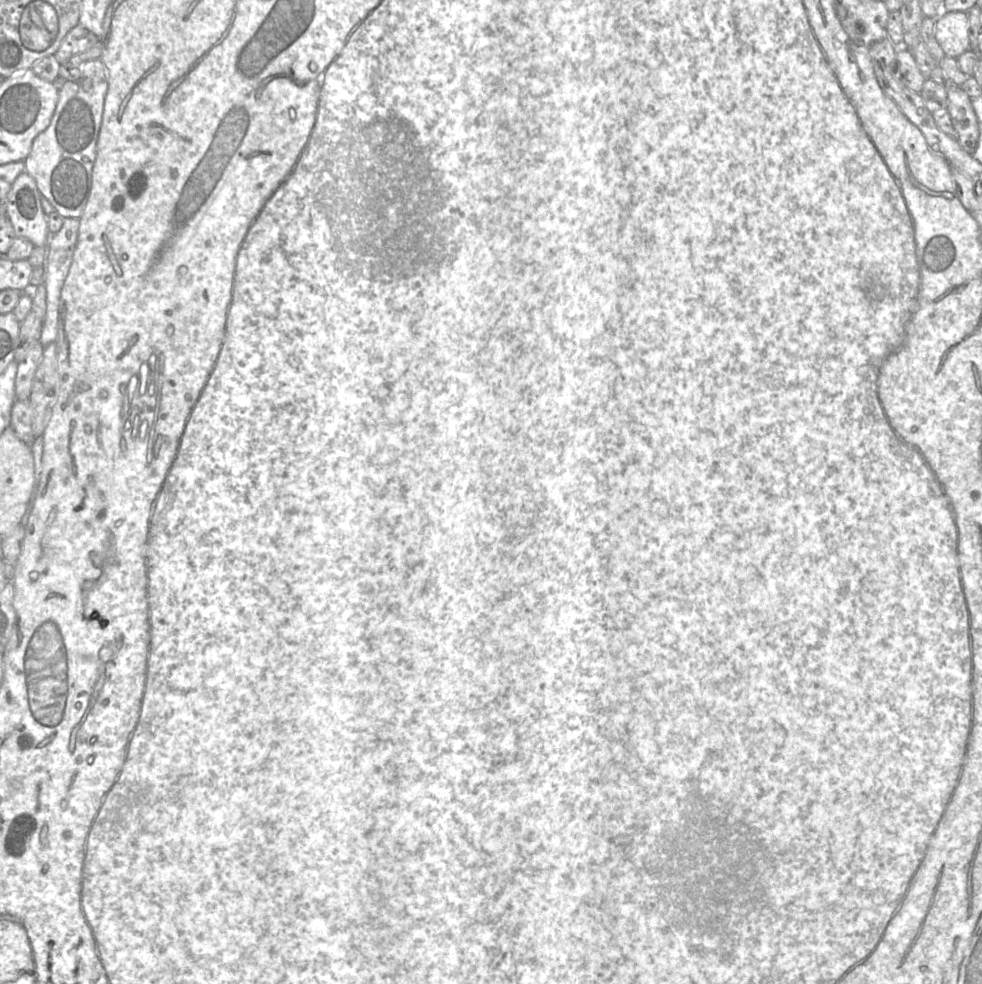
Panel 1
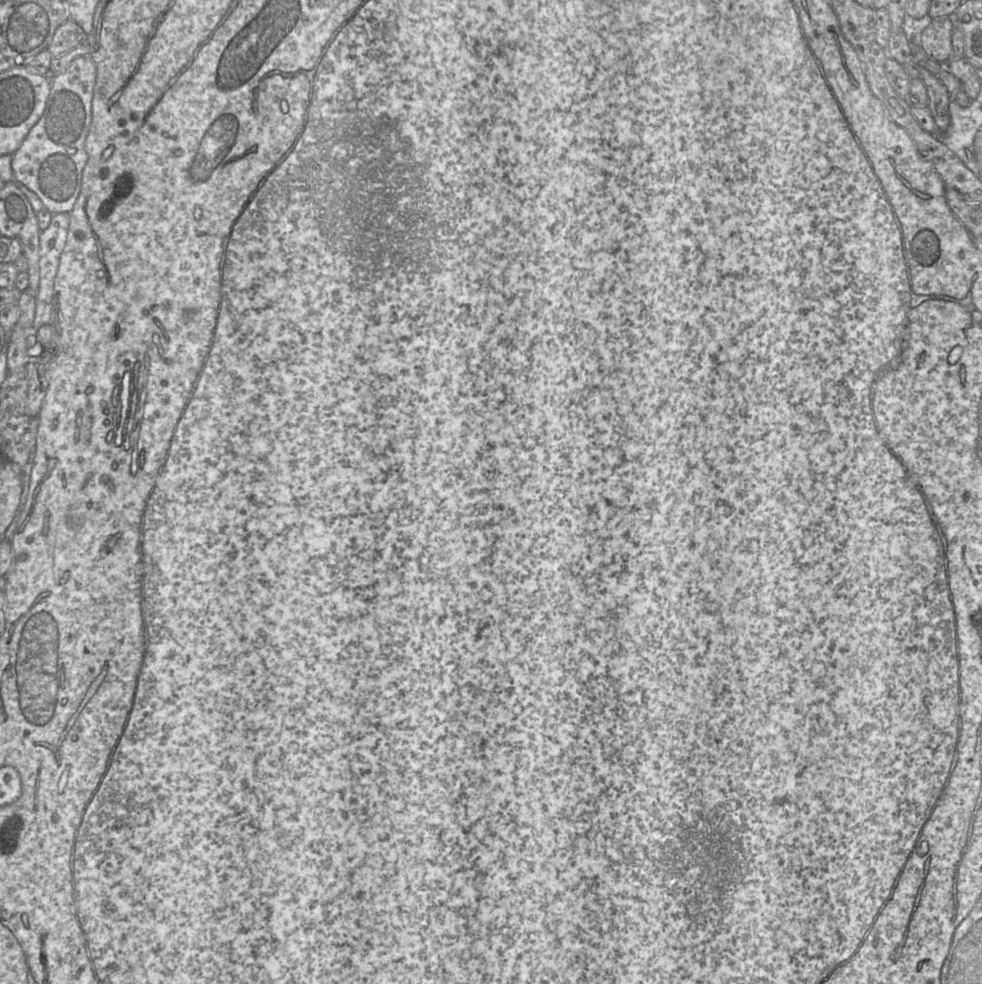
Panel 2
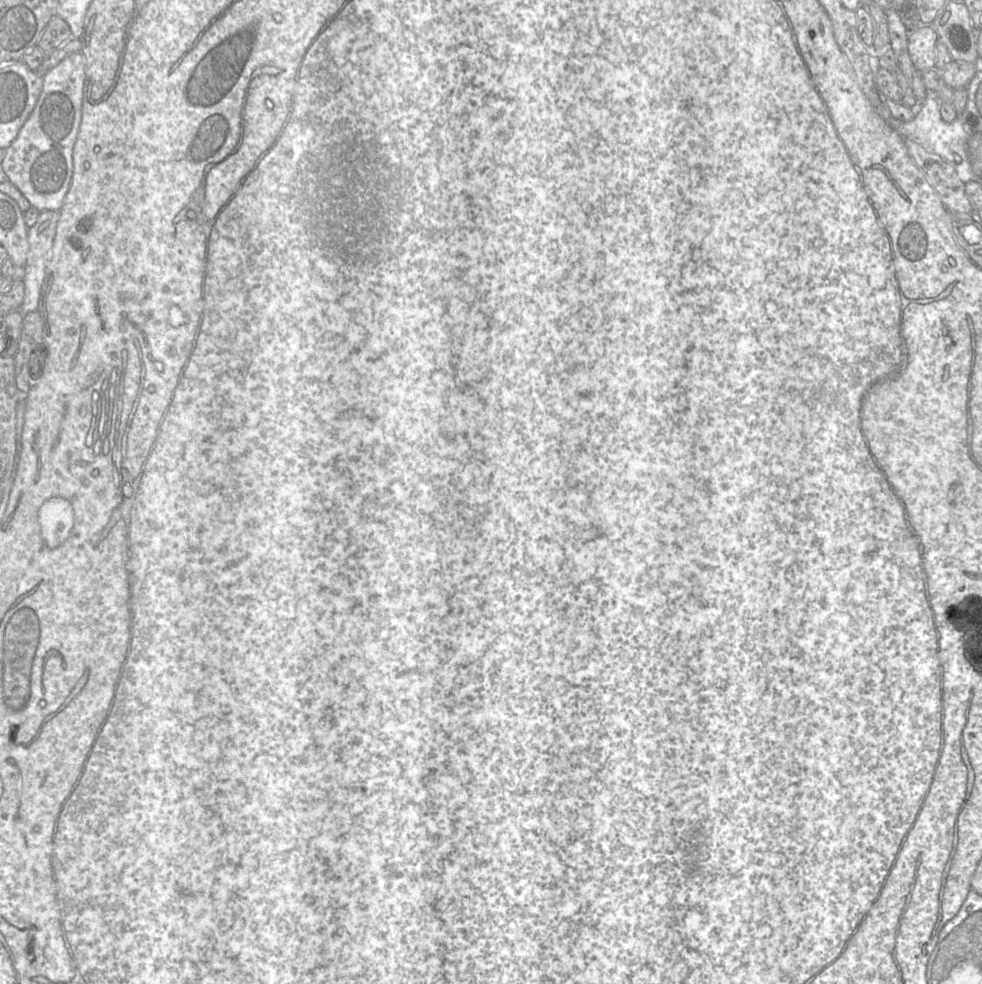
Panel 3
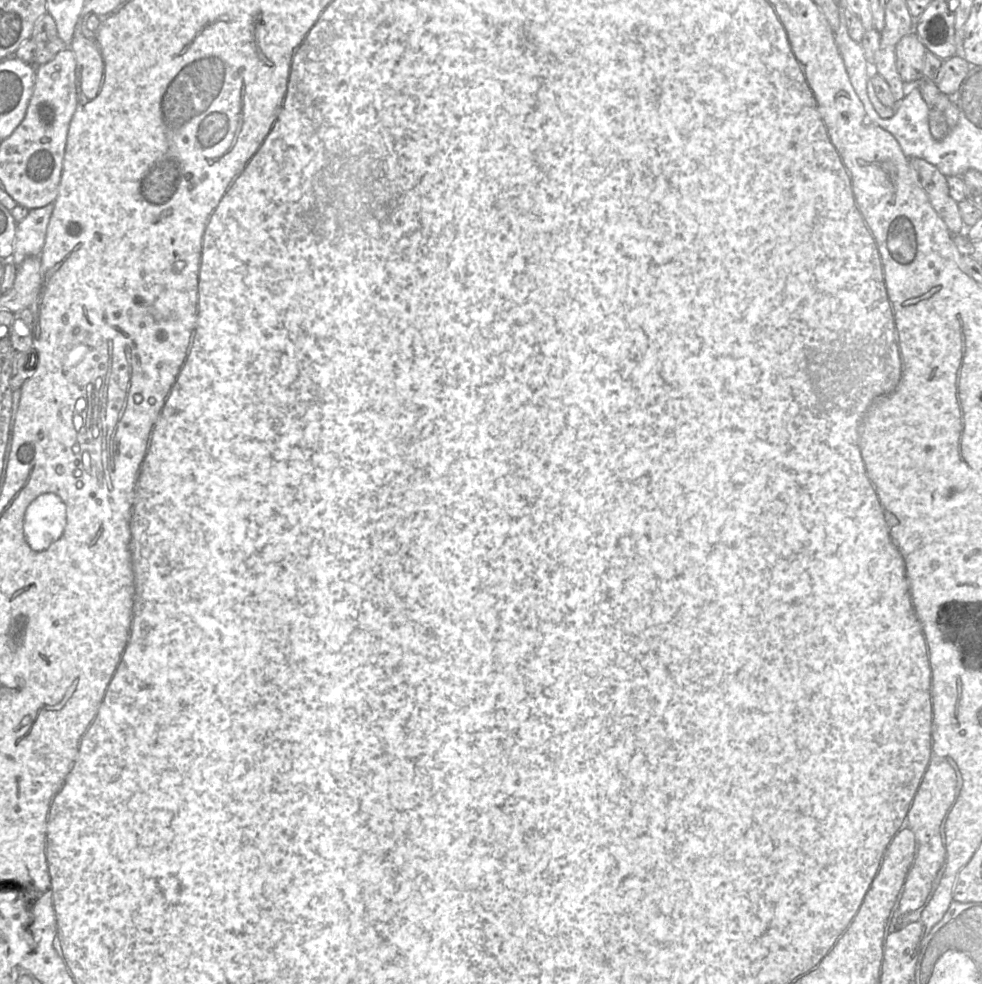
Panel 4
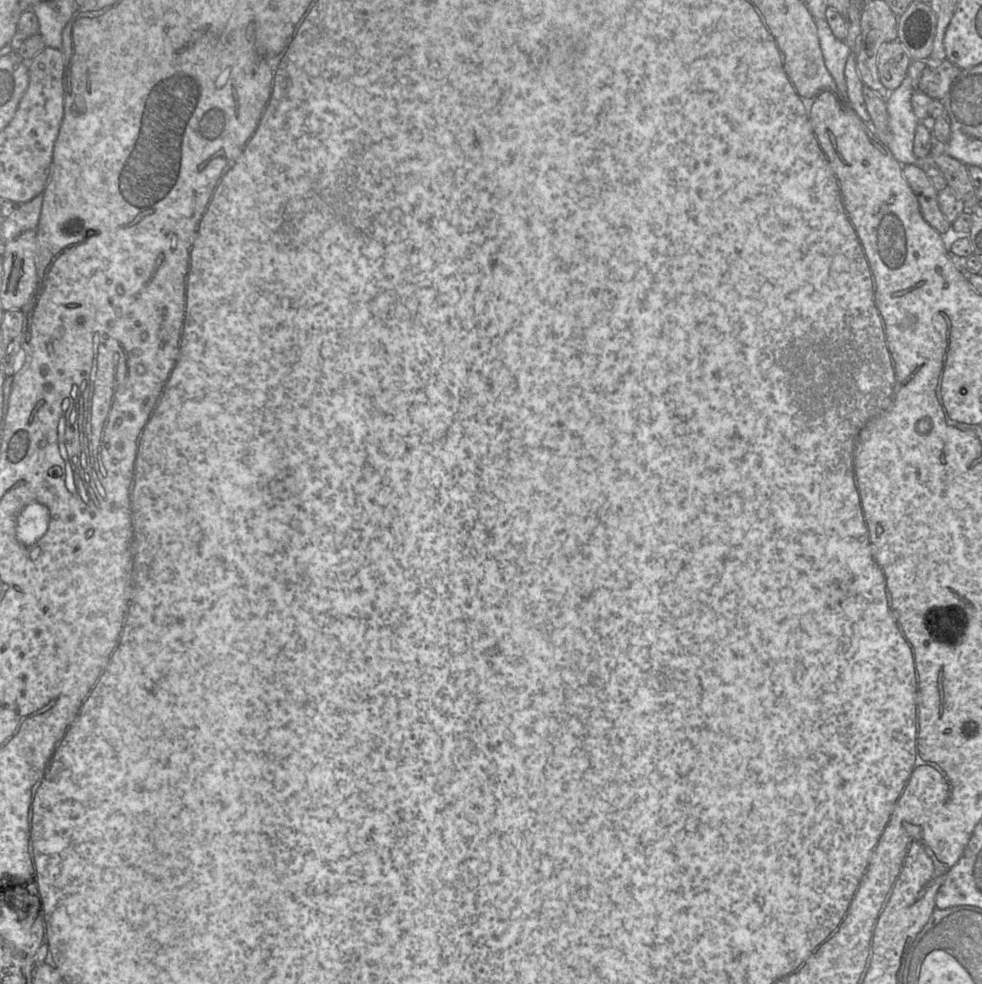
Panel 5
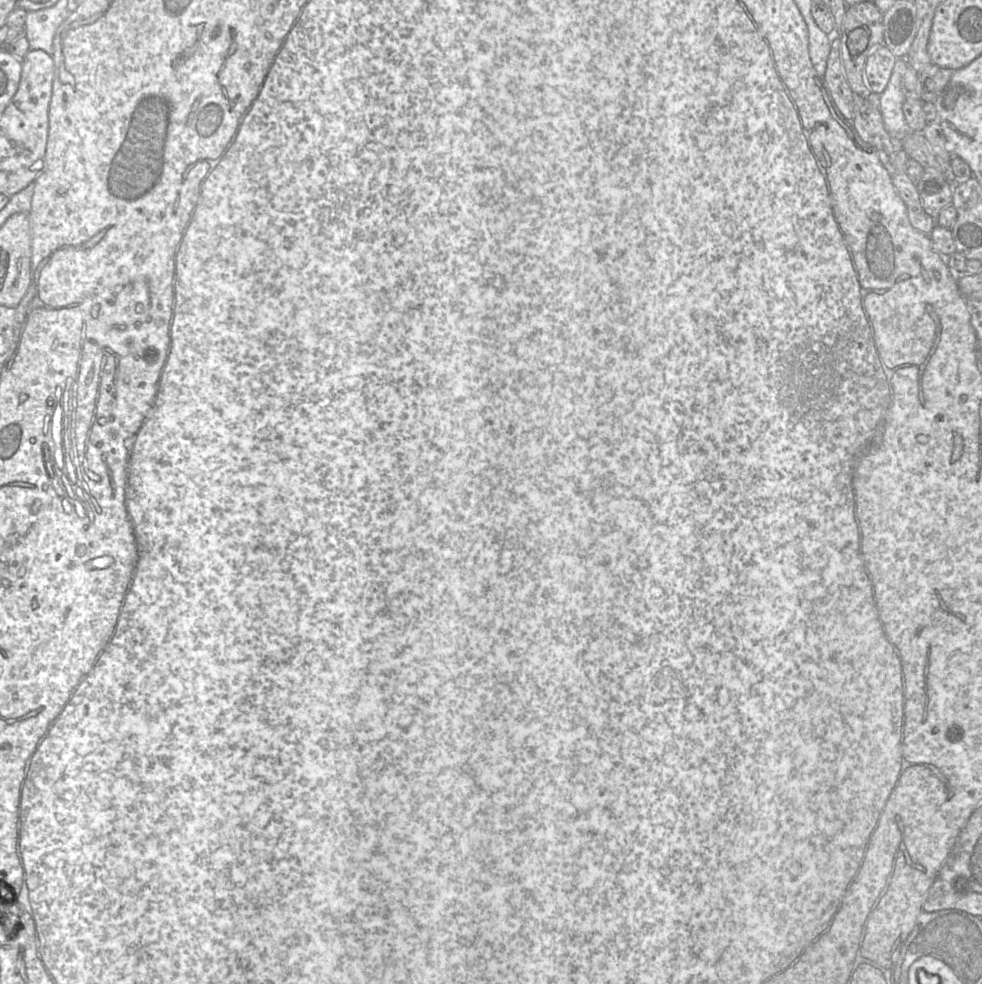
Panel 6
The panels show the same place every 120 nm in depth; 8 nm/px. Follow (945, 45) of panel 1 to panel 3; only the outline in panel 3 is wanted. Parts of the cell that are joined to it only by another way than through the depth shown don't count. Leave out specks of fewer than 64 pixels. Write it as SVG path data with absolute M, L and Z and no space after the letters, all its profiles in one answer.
M921 25L914 31L910 31L907 49L910 59L918 71L934 68L937 42L937 35L930 25Z

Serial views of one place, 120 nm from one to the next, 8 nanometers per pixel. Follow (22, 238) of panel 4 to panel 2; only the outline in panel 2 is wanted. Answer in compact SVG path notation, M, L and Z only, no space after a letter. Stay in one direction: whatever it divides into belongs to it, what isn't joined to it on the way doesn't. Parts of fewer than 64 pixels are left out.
M70 214L52 215L49 226L39 235L39 287L35 296L35 317L32 327L51 324L54 285L60 258L68 237Z

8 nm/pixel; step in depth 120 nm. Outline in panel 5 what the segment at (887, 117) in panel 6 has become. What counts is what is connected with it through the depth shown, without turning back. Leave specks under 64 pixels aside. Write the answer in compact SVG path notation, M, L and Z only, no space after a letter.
M907 74L901 85L887 98L890 142L886 146L901 165L914 164L927 169L934 166L932 158L917 158L913 152L915 132L919 121L912 108L912 93L911 79Z

